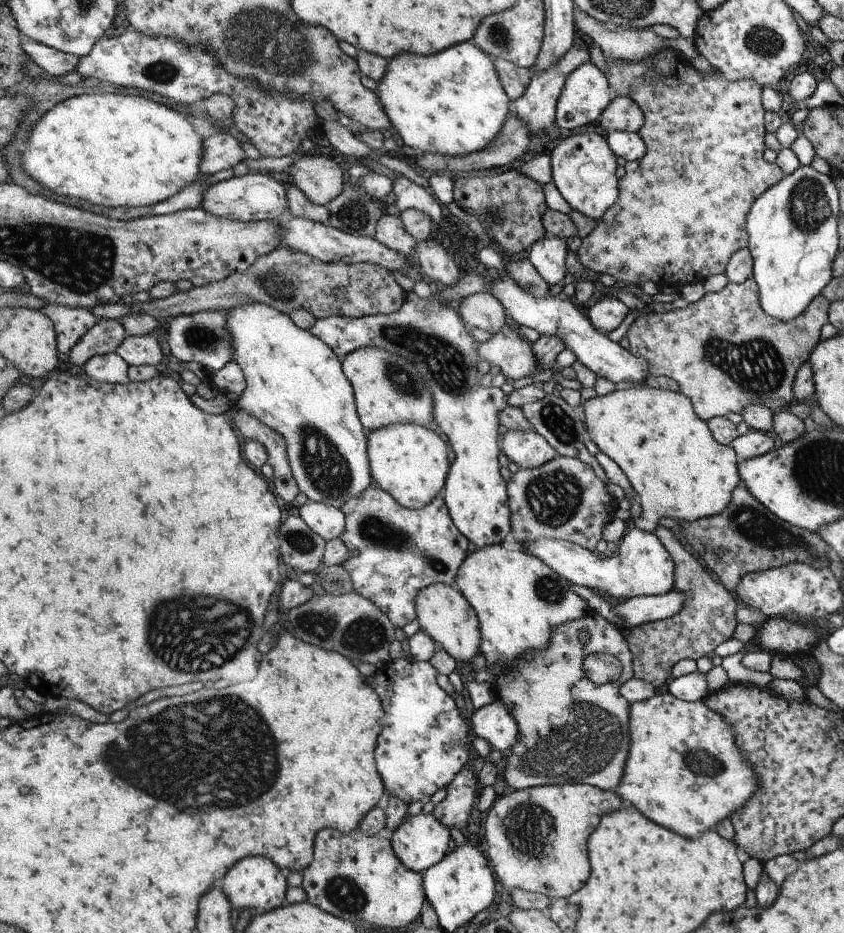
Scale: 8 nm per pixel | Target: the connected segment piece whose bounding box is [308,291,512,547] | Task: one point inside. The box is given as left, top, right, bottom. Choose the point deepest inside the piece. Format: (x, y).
(426, 331)

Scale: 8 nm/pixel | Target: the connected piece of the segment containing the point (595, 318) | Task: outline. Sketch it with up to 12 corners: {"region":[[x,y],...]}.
{"region":[[603,296],[587,317],[596,330],[608,334],[629,312],[619,299]]}

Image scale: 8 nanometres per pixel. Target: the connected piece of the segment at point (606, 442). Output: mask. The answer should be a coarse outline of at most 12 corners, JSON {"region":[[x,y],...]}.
{"region":[[690,398],[585,399],[588,438],[642,507],[629,526],[718,514],[741,482]]}

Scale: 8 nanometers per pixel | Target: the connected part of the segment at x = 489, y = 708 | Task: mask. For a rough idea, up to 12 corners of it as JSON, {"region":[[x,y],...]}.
{"region":[[498,700],[475,709],[470,728],[503,754],[518,725]]}

